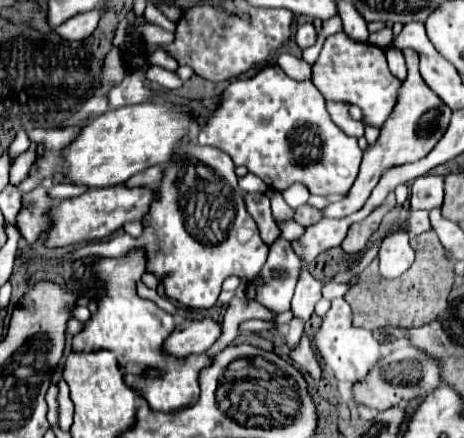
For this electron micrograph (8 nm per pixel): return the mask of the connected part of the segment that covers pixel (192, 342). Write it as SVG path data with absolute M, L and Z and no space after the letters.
M206 317L202 321L180 321L170 337L164 341L162 351L172 357L186 357L204 353L220 335L220 323Z

